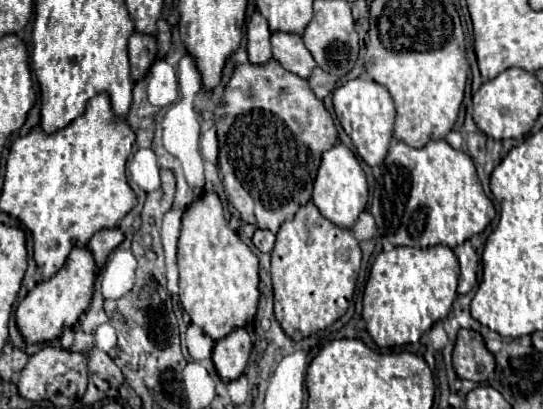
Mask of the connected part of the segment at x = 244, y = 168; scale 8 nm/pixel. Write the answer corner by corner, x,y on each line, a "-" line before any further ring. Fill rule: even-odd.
269,59
263,65
245,63
235,67
221,105
215,109
215,127
219,139
219,171
223,173
229,203
241,213
243,223
253,223
259,229
269,229
273,233
277,233
281,223
291,219
297,209
311,199
321,155
337,143
337,129
331,113
315,97
309,81
283,69
275,59

